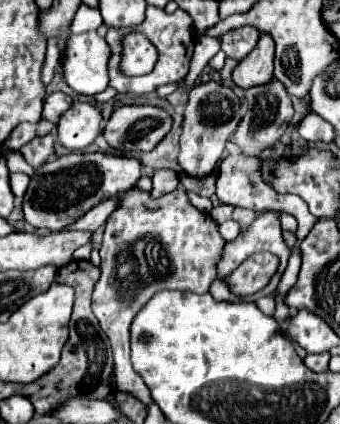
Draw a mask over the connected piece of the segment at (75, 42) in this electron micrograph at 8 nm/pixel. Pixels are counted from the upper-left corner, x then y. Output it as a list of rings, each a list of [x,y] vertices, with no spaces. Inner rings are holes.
[[[97,31],[71,35],[61,59],[65,83],[77,95],[101,93],[109,83],[105,61],[109,61],[109,45]]]

